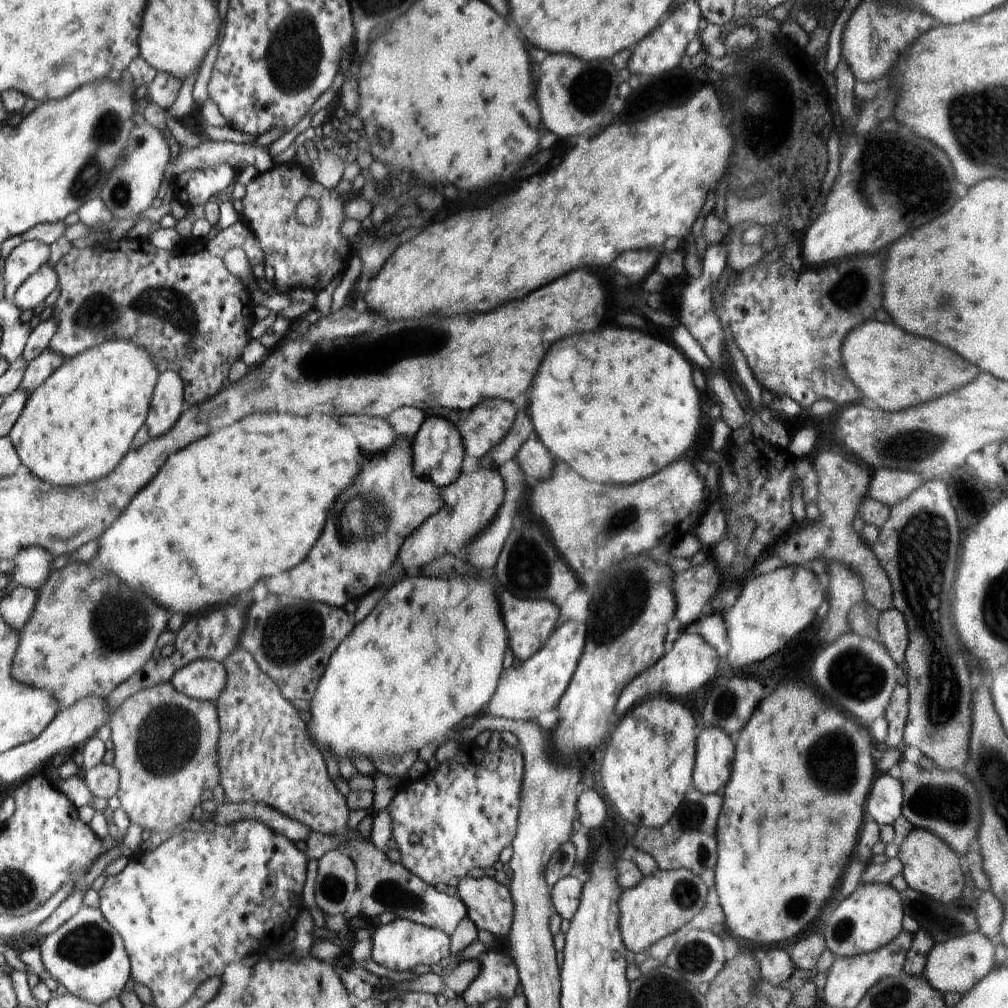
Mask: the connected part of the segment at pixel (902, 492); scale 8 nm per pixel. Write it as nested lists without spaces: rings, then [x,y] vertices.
[[[879,468],[871,473],[867,496],[889,507],[908,498],[924,481],[916,472],[891,468]]]

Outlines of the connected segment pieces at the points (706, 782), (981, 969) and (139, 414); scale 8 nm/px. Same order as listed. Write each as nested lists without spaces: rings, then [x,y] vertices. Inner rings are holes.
[[[704,728],[696,739],[693,786],[702,794],[714,794],[728,784],[734,744],[720,728]]]
[[[979,930],[964,933],[962,936],[946,940],[946,942],[934,943],[932,950],[928,953],[926,970],[922,976],[932,988],[943,995],[945,993],[965,995],[996,967],[995,946],[996,943],[984,936]]]
[[[108,339],[101,343],[100,346],[94,346],[90,350],[85,350],[76,357],[63,359],[63,364],[58,367],[34,392],[28,396],[24,410],[21,412],[16,424],[8,434],[10,442],[15,446],[15,450],[20,457],[21,463],[31,470],[31,473],[40,478],[42,482],[51,483],[52,486],[80,486],[86,483],[106,478],[118,464],[120,460],[126,456],[126,453],[131,449],[132,440],[134,435],[144,424],[144,418],[150,410],[150,401],[156,388],[156,382],[160,378],[160,372],[156,370],[152,356],[148,350],[144,350],[144,346],[139,346],[138,343],[132,342],[131,339]]]

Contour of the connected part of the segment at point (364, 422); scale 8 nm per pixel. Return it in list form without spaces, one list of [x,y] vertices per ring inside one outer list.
[[[342,416],[336,420],[352,430],[352,434],[358,438],[360,448],[370,450],[372,454],[390,448],[398,437],[386,419],[372,418],[372,416]]]

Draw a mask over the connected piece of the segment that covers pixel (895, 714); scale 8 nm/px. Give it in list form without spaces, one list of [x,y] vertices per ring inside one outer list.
[[[897,684],[891,694],[888,706],[885,710],[885,718],[888,722],[888,731],[885,743],[890,748],[896,748],[901,753],[905,750],[903,732],[908,720],[908,698],[907,686]]]

